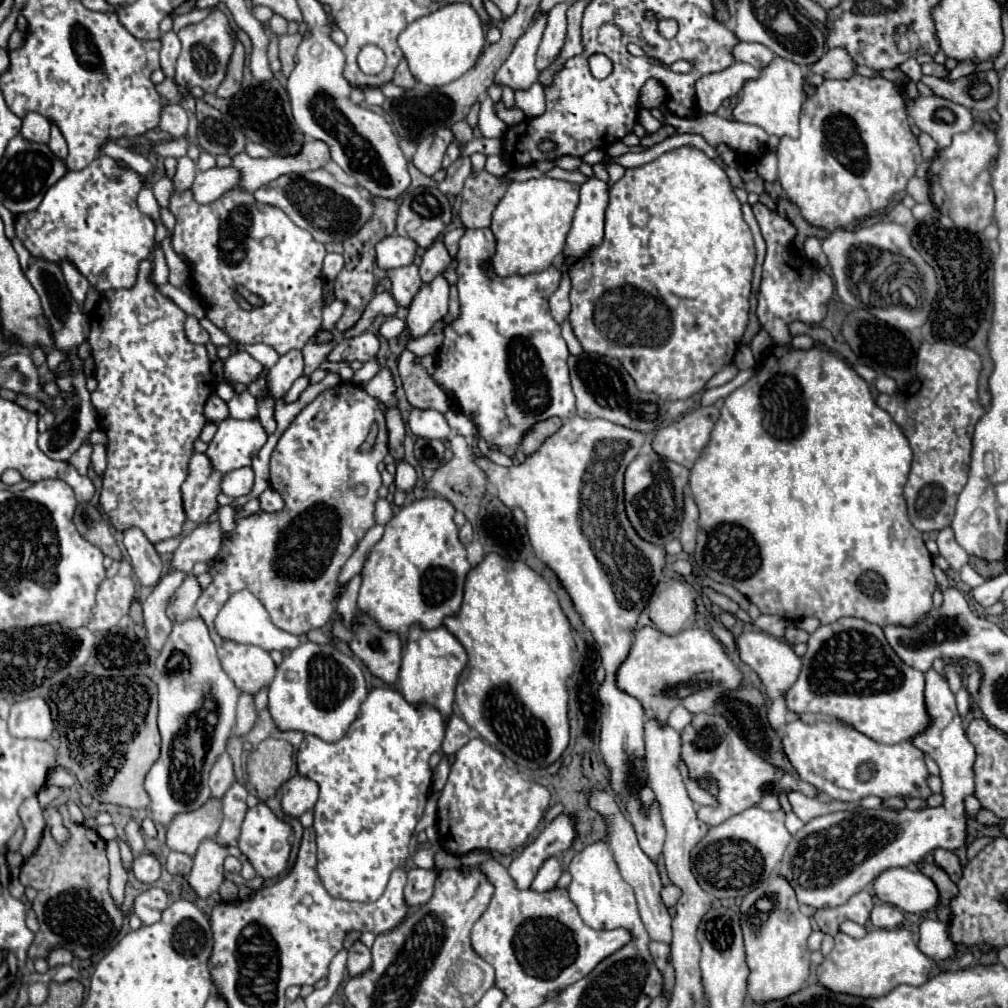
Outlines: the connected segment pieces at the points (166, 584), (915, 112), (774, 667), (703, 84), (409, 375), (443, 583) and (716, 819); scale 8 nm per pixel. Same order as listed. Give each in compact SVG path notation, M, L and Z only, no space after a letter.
M172 570L168 576L164 576L158 586L150 592L150 596L142 602L144 610L144 628L146 628L146 640L152 648L160 650L164 646L164 640L168 638L168 632L172 630L172 622L166 616L166 606L176 592L176 588L184 580L184 572Z
M920 96L906 104L910 118L922 132L928 132L940 148L952 144L952 136L972 128L972 112L938 96Z
M752 630L752 632L744 632L742 636L736 638L736 646L740 652L742 662L746 662L762 680L766 694L768 694L768 722L774 730L778 730L782 724L786 724L786 702L784 702L784 694L794 686L794 682L798 680L798 674L802 670L802 658L796 656L796 652L792 650L792 646L776 636L770 636L768 632L762 630Z
M734 62L732 66L706 74L696 82L696 102L704 112L716 112L722 100L736 96L742 90L744 80L756 78L758 70L744 62Z
M404 350L398 362L398 372L406 390L406 398L414 408L434 408L442 414L450 410L446 392L414 362L414 354Z
M424 498L404 506L384 530L382 540L372 548L364 568L362 568L362 586L358 596L358 610L368 612L384 630L392 630L400 636L406 636L408 628L414 622L420 622L424 628L438 628L446 616L458 612L462 604L464 578L470 570L466 560L466 550L458 540L458 526L454 524L454 506L446 498Z
M696 714L692 722L682 732L682 760L690 770L690 778L700 780L704 772L710 772L718 780L718 808L702 806L698 810L698 818L708 826L722 824L736 812L754 806L762 796L764 788L772 784L776 778L776 768L764 760L762 756L754 754L730 728L730 724L716 714Z

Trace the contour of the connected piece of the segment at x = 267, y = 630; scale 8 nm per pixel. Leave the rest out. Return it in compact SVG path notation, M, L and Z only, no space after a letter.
M248 590L232 594L230 600L222 606L220 614L216 616L216 630L220 632L220 636L224 636L228 640L236 640L240 644L254 644L264 650L292 650L292 648L296 648L296 644L300 644L298 636L288 634L272 624L266 608Z

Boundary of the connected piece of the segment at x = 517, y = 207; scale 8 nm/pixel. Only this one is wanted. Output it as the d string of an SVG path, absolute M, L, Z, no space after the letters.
M546 176L526 182L510 182L490 224L490 230L496 236L496 252L492 256L494 272L498 276L528 276L552 266L554 258L564 250L574 210L578 206L578 192L578 184Z

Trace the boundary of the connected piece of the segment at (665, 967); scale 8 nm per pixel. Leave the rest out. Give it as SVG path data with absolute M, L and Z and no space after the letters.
M650 942L650 954L652 954L658 970L662 972L664 982L668 984L668 988L672 988L672 984L674 984L674 974L672 974L672 966L668 964L668 952L670 952L670 946L668 946L668 944Z

